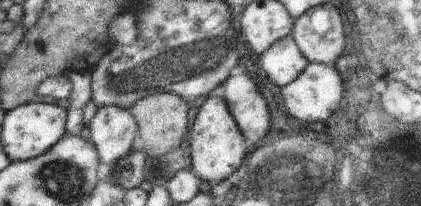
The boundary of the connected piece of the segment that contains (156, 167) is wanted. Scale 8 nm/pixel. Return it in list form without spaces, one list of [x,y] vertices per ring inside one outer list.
[[[190,146],[177,148],[158,158],[148,157],[145,162],[144,174],[153,186],[163,186],[173,179],[181,170],[191,169]]]

